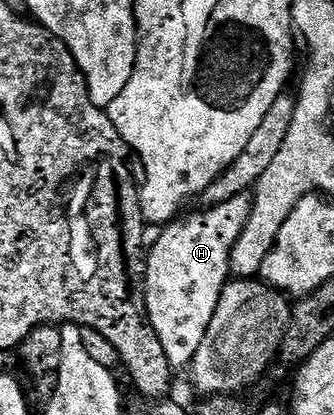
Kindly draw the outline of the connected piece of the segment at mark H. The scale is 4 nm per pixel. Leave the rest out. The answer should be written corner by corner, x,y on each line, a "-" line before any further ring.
242,193
220,205
204,208
204,213
195,213
187,218
184,216
168,224
160,232
164,233
156,239
155,246
152,249
150,246
146,254
147,319
157,339
161,339
161,347
165,347
165,355
173,367
190,366
191,360
197,355
197,347
201,347
201,339
205,339
205,331
209,331
217,303
232,276
231,252
251,214
251,198
251,193

